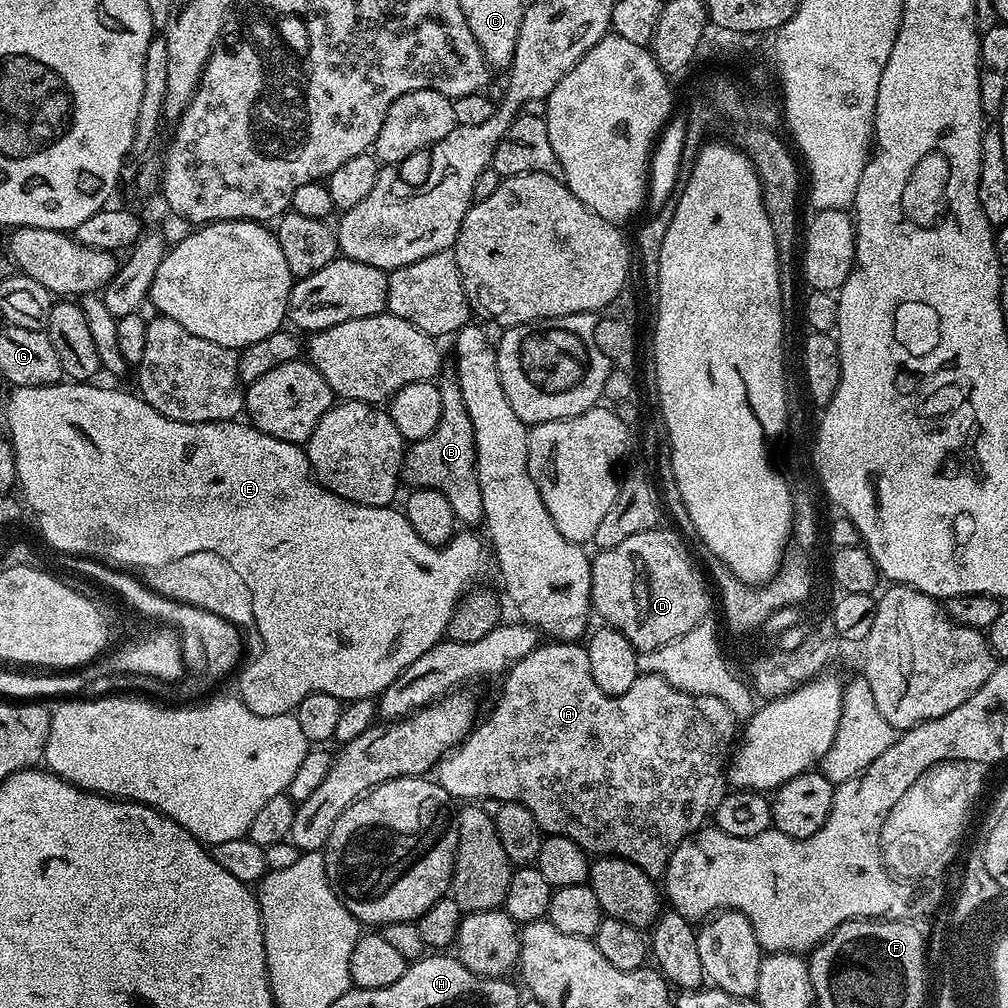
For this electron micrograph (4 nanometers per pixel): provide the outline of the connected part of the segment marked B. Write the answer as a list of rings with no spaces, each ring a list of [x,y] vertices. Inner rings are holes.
[[[450,378],[439,385],[442,394],[442,418],[438,426],[426,438],[415,441],[404,453],[405,481],[412,488],[433,488],[446,494],[446,502],[454,510],[457,521],[464,526],[479,525],[484,518],[482,510],[482,486],[478,486],[476,473],[476,443],[470,414],[463,402],[460,385]]]

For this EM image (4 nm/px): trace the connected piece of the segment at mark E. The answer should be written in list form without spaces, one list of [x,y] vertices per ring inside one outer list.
[[[61,382],[50,386],[12,388],[9,391],[8,401],[4,404],[4,424],[8,427],[6,436],[16,459],[18,488],[24,491],[23,503],[32,507],[45,542],[57,548],[60,554],[91,557],[118,569],[124,570],[128,564],[152,564],[164,560],[164,556],[196,552],[196,548],[216,548],[216,552],[224,552],[224,556],[228,556],[228,560],[232,560],[232,564],[236,564],[236,568],[248,576],[248,584],[252,584],[252,592],[256,592],[256,616],[260,620],[260,630],[255,635],[259,642],[264,643],[264,649],[260,656],[254,657],[248,665],[243,665],[244,673],[240,676],[238,691],[239,699],[254,714],[287,716],[295,713],[302,698],[315,692],[334,694],[334,698],[342,702],[379,697],[390,686],[390,682],[394,682],[394,678],[398,678],[398,674],[410,666],[410,662],[422,658],[426,650],[445,639],[448,623],[456,613],[457,604],[473,585],[483,581],[480,579],[488,564],[490,568],[485,541],[480,541],[472,533],[475,531],[457,531],[443,546],[428,544],[418,538],[418,534],[414,534],[414,526],[410,526],[403,511],[396,509],[395,512],[392,506],[375,508],[355,504],[323,488],[312,473],[307,451],[301,445],[282,442],[282,438],[274,438],[252,427],[251,423],[240,424],[239,419],[197,424],[174,422],[155,412],[135,391],[119,392],[116,388],[99,388],[98,385],[96,382]]]

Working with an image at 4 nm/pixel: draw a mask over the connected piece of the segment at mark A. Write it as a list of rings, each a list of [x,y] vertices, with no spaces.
[[[580,642],[543,643],[526,658],[522,658],[508,669],[502,683],[504,683],[504,689],[501,690],[500,697],[497,698],[496,705],[492,708],[492,713],[481,724],[479,721],[473,727],[472,732],[461,742],[459,748],[445,756],[436,765],[434,776],[438,783],[453,797],[465,796],[468,799],[465,801],[468,802],[496,800],[495,802],[526,806],[534,814],[541,833],[570,838],[585,852],[595,854],[600,858],[621,856],[623,860],[634,862],[634,866],[641,868],[648,876],[663,877],[674,850],[678,850],[682,841],[696,835],[701,828],[705,827],[707,820],[704,819],[707,816],[709,819],[710,813],[713,811],[714,801],[717,799],[716,787],[720,784],[720,776],[722,780],[725,775],[726,765],[730,760],[730,749],[738,736],[738,718],[730,710],[730,706],[726,706],[726,702],[713,696],[691,696],[688,692],[670,686],[670,682],[666,682],[660,676],[643,674],[637,676],[634,686],[630,686],[630,690],[626,690],[626,694],[608,696],[598,688],[598,682],[594,682],[594,674],[590,674],[588,649]]]

